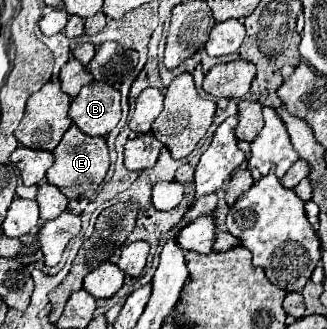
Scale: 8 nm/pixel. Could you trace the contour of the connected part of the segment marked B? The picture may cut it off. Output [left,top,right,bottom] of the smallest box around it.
[69,82,121,136]

